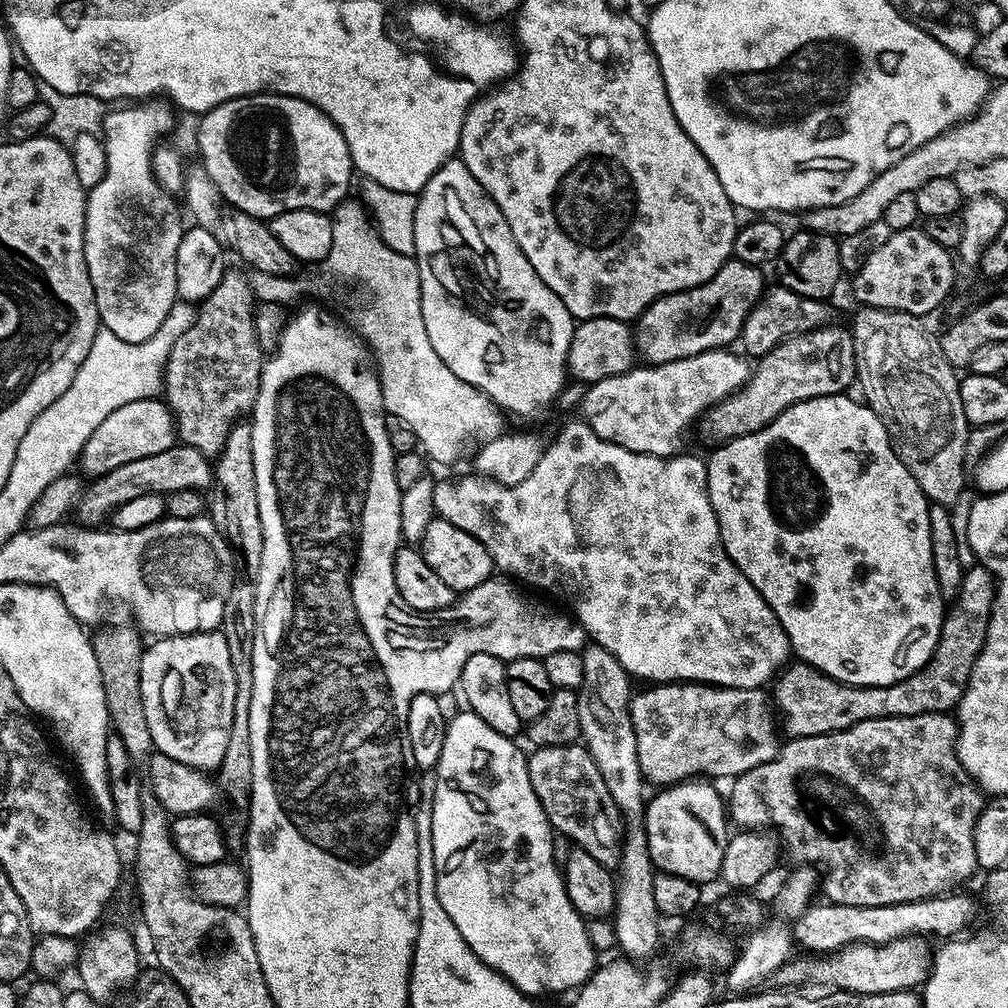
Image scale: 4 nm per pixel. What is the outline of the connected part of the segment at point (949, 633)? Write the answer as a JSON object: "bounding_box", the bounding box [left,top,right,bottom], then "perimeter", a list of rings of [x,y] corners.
{"bounding_box":[774,566,996,738],"perimeter":[[[979,566],[969,567],[964,573],[960,593],[951,601],[950,622],[945,623],[940,631],[932,659],[925,668],[919,668],[913,676],[897,684],[881,688],[855,688],[849,684],[839,684],[834,678],[806,663],[789,663],[774,680],[774,704],[783,731],[785,728],[789,732],[787,735],[792,738],[817,736],[841,732],[853,728],[858,722],[878,718],[902,718],[931,712],[951,713],[968,686],[976,659],[987,640],[995,597],[996,579],[990,570]]]}

